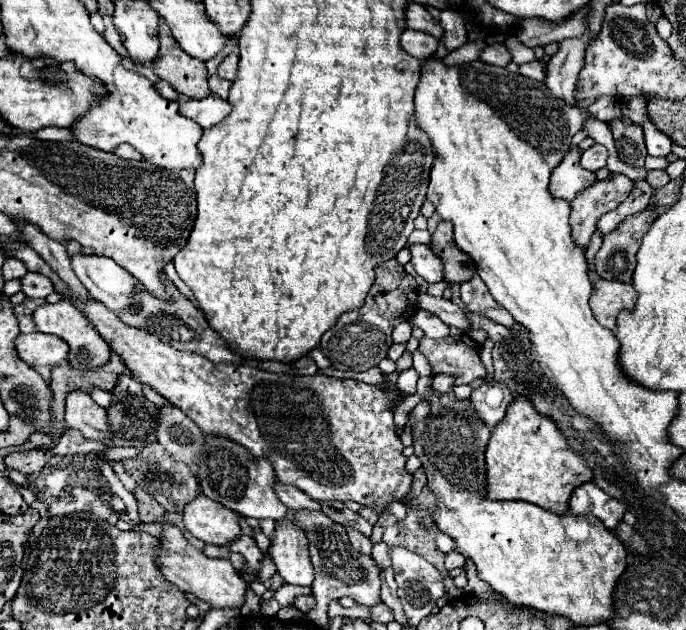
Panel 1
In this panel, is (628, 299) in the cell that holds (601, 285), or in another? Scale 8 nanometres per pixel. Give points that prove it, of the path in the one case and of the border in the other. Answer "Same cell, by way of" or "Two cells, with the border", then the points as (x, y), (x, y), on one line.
Same cell, by way of (615, 291)

